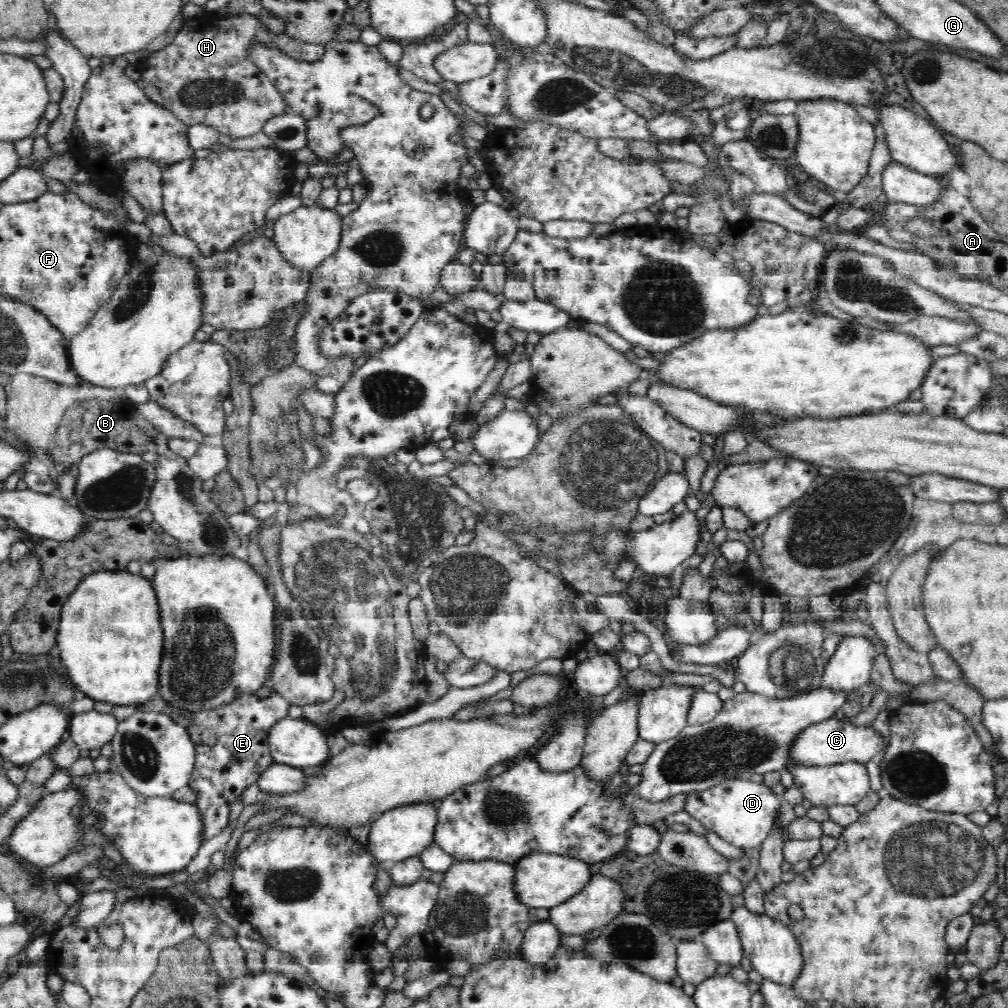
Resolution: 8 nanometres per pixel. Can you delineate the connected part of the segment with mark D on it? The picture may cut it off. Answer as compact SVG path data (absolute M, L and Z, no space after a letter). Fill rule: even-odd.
M726 779L703 791L685 793L683 811L698 820L704 829L716 833L740 850L753 848L770 834L780 810L781 796L761 779Z

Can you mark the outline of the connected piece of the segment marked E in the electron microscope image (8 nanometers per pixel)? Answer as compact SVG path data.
M263 687L254 695L240 696L233 703L213 711L184 713L192 722L188 730L197 748L189 787L197 794L193 804L200 807L205 818L204 840L214 838L230 825L230 804L275 763L270 757L269 736L277 723L288 717L290 706L286 698Z

